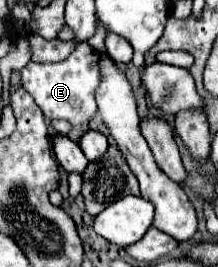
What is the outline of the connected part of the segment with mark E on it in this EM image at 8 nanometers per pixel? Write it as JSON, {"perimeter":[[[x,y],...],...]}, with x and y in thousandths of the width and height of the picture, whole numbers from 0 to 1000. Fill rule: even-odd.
{"perimeter":[[[358,161],[312,221],[275,236],[156,236],[138,228],[101,266],[101,326],[156,363],[165,393],[220,446],[303,446],[330,461],[321,521],[358,528],[404,491],[404,453],[440,423],[440,333],[459,318],[459,206],[404,161]]]}

